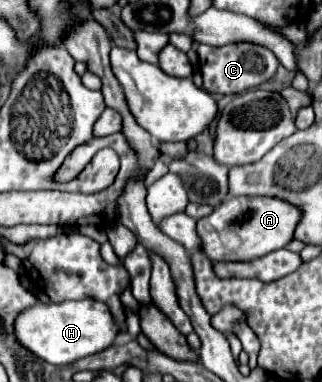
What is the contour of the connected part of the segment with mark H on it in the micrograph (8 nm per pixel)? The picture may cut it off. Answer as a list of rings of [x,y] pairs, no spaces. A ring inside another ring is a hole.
[[[90,298],[66,300],[58,304],[36,304],[16,318],[16,338],[20,344],[54,366],[66,366],[84,356],[98,354],[110,348],[118,334],[120,326],[116,324],[110,308],[104,302]]]

